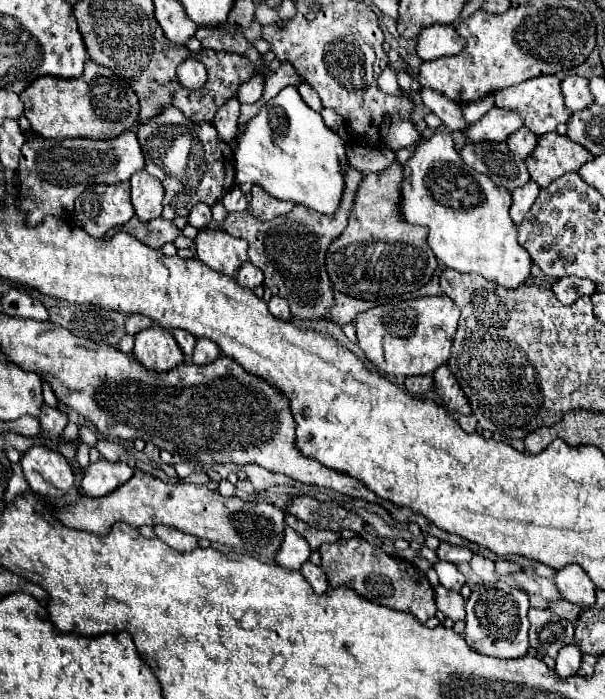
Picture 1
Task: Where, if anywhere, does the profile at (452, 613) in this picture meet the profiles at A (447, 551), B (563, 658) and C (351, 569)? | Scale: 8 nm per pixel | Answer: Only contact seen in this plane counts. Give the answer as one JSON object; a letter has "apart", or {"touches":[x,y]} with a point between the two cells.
{"A":"apart","B":"apart","C":{"touches":[434,599]}}

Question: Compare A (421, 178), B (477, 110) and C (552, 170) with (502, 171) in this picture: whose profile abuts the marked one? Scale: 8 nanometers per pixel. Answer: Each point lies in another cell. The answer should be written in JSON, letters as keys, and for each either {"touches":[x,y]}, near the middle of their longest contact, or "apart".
{"A":{"touches":[482,173]},"B":"apart","C":{"touches":[527,169]}}

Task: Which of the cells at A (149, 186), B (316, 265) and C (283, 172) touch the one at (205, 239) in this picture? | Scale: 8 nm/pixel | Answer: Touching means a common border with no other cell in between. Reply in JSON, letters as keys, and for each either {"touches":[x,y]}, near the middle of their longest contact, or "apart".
{"A":"apart","B":{"touches":[238,237]},"C":"apart"}

